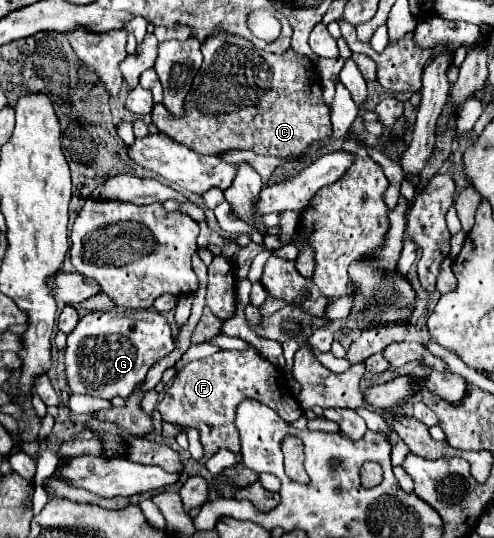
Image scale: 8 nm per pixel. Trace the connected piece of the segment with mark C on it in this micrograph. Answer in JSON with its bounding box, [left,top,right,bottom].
[152,31,332,155]

